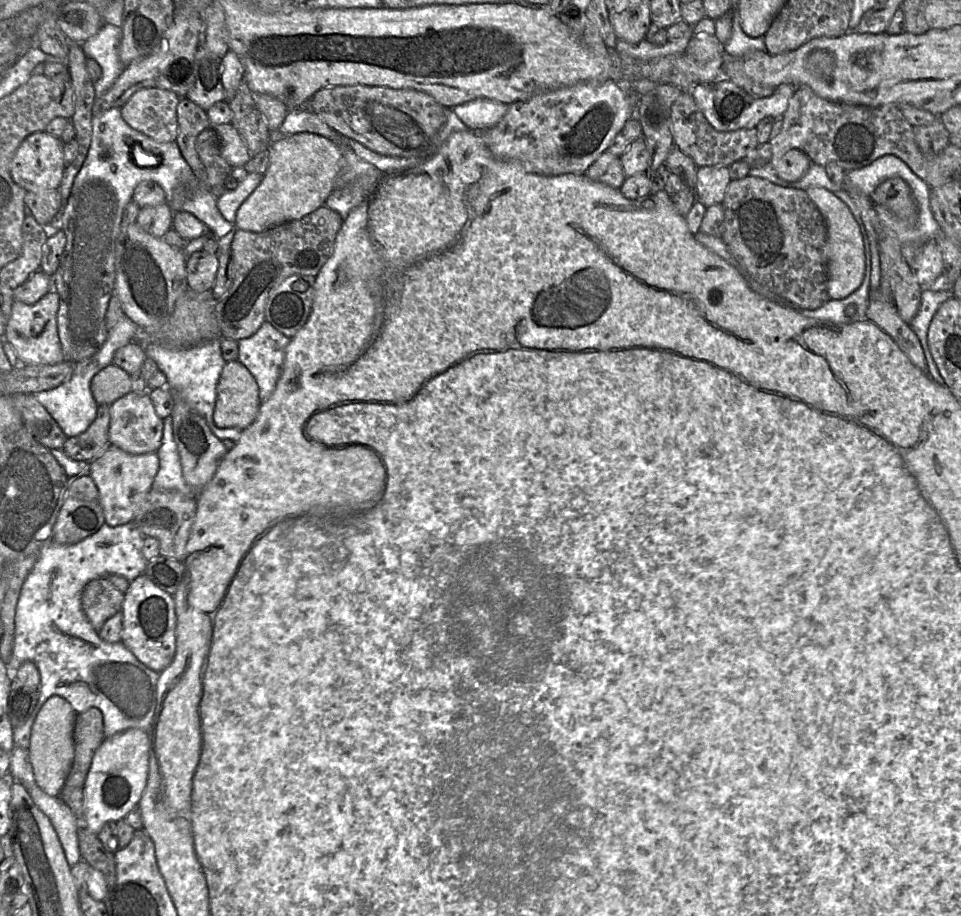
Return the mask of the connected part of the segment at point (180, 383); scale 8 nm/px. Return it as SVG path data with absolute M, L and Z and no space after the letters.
M217 337L192 347L173 347L163 344L143 343L144 352L158 365L167 378L167 386L192 409L202 415L213 434L220 440L237 442L245 429L221 428L214 422L217 384L226 361L221 352L221 338Z

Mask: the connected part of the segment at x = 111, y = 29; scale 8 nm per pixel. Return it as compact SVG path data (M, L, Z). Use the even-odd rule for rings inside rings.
M105 23L92 37L81 43L87 57L98 62L102 75L94 81L95 97L102 96L125 69L119 58L122 28Z

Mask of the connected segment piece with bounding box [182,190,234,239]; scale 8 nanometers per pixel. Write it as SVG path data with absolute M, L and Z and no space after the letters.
M200 190L182 206L183 211L192 213L204 223L215 239L234 229L234 225L226 221L217 208L216 197L219 192L221 191Z

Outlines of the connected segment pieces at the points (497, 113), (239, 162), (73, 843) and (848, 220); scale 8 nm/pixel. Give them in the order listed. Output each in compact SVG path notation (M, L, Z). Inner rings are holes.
M478 98L456 105L452 110L468 129L485 131L504 117L508 104Z
M231 123L212 128L219 138L220 153L226 162L232 167L244 166L252 155L238 130Z
M38 785L26 789L34 803L50 819L62 844L69 866L76 865L82 860L78 840L78 830L83 825L82 822L60 796L50 796Z
M811 186L806 193L820 211L827 227L824 257L827 262L827 291L831 299L842 299L853 293L865 276L865 254L862 234L848 206L833 192L820 186Z

